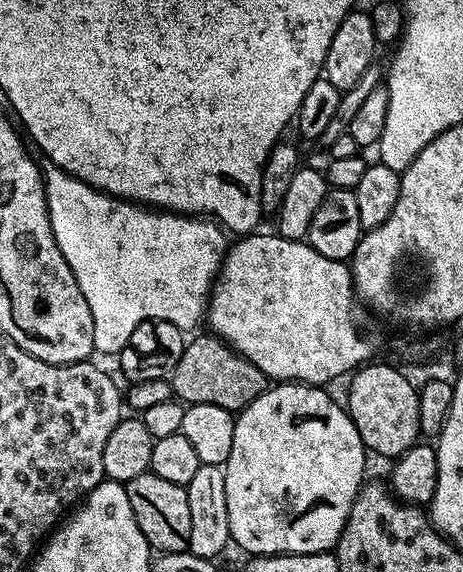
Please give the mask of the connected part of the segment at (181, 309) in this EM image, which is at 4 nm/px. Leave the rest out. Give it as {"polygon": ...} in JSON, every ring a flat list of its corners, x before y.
{"polygon":[[56,167,46,168,43,176,51,231,75,275,75,283,79,283,79,291,83,291,83,299,87,299,87,307,91,307,93,347,98,354,120,354,127,339,131,339,131,331,144,321,175,323,183,331,190,331,200,321,202,324,209,307,209,294,227,252,226,230,216,220,158,211,113,197]]}

